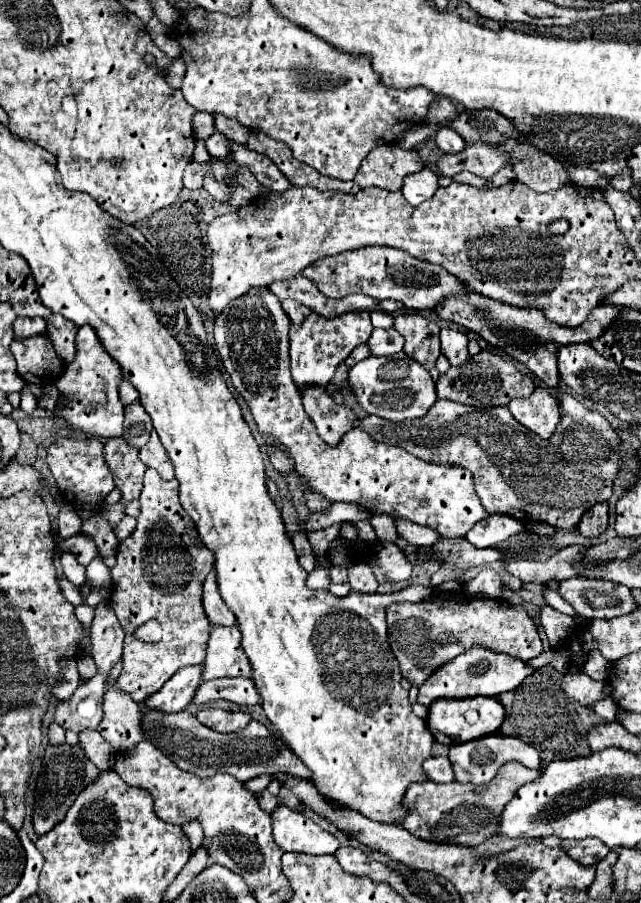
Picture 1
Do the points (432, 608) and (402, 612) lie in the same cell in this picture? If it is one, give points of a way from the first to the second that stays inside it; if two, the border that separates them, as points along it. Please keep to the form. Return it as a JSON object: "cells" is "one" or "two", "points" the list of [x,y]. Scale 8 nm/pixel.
{"cells":"one","points":[[421,608]]}

